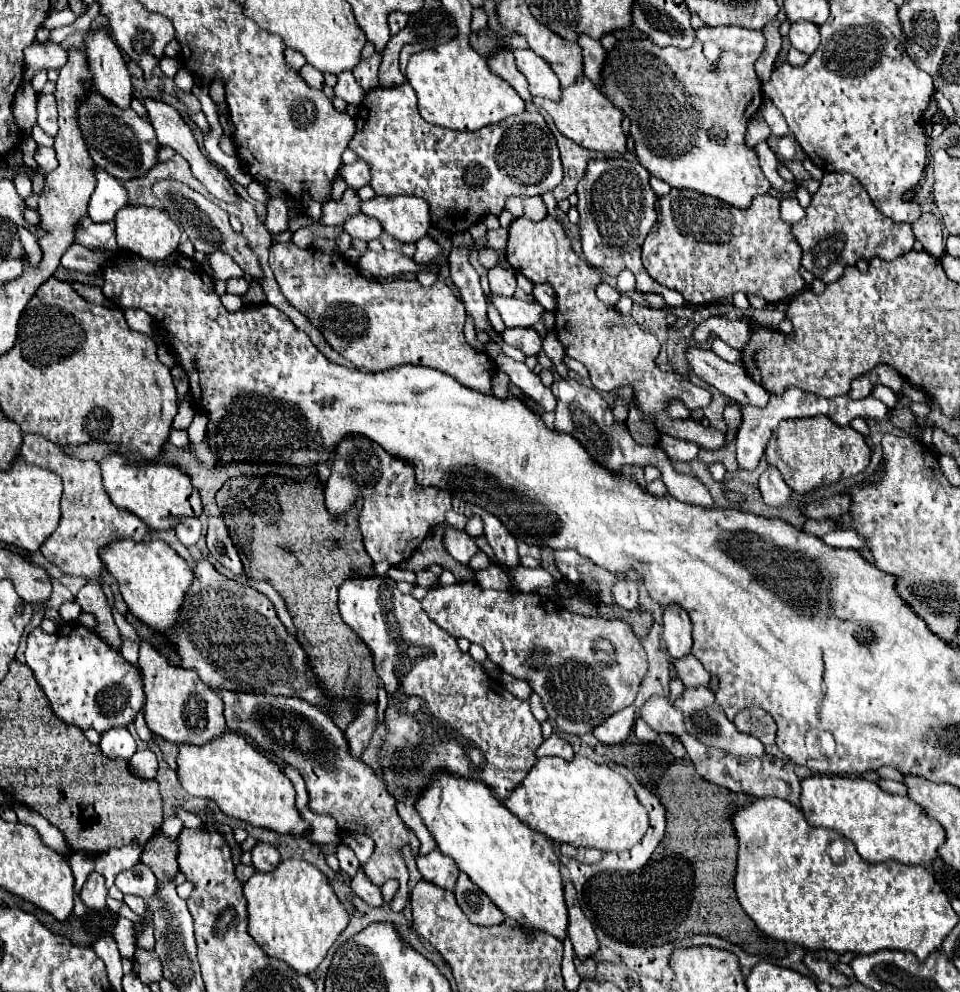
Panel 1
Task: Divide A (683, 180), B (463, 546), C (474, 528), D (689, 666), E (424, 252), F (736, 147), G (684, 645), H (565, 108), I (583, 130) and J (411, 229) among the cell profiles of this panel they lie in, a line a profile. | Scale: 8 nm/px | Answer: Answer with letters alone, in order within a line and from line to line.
A F
B
C
D
E
G
H I
J

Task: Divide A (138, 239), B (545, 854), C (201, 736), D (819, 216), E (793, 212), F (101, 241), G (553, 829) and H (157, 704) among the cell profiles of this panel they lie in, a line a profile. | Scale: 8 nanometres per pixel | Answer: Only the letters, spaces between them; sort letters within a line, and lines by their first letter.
A
B
C H
D
E
F
G

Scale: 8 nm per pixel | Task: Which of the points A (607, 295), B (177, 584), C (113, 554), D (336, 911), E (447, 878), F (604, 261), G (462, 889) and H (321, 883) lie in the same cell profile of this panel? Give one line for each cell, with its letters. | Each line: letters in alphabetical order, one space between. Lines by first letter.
A
B C
D H
E
F
G

